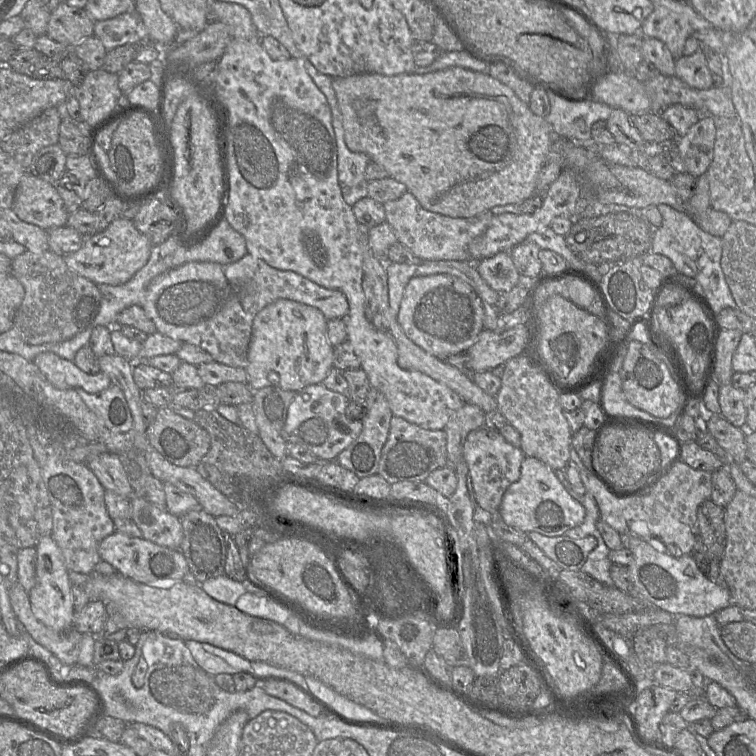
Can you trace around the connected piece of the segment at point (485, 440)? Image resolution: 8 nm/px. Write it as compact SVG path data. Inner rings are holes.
M480 427L471 431L463 445L463 458L467 463L476 503L486 511L498 511L506 489L520 478L523 451L508 443L498 430Z

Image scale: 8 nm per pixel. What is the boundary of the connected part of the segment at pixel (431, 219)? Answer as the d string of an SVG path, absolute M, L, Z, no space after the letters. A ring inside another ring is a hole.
M408 191L400 198L384 203L383 206L385 222L394 231L397 241L422 261L470 260L469 243L487 230L494 216L490 210L470 218L451 218L430 212Z

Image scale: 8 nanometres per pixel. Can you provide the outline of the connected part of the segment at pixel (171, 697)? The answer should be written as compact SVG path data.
M172 666L159 669L150 678L150 690L161 704L182 713L202 715L209 712L215 703L215 676L200 667Z

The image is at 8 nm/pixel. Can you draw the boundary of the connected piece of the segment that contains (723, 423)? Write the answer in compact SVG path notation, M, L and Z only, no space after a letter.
M722 415L712 416L707 421L708 432L718 444L732 457L734 463L741 463L746 457L746 434L743 429L735 427Z

